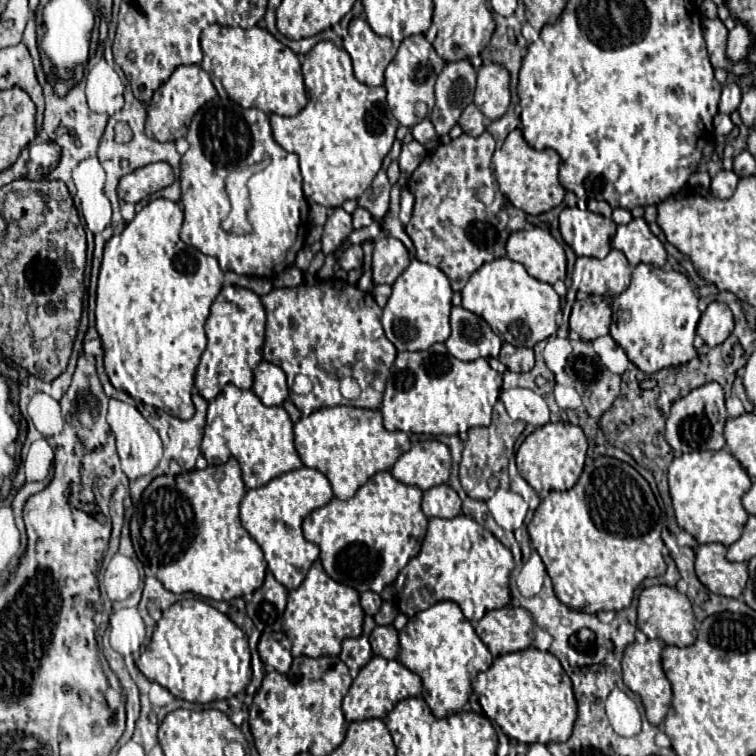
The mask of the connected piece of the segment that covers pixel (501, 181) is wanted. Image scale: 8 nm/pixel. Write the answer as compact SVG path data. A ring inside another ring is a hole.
M513 130L503 146L493 154L493 174L497 178L497 184L499 184L499 190L509 198L509 202L531 214L531 216L539 216L547 210L553 210L555 206L559 206L563 202L563 196L565 196L565 190L563 186L559 184L559 178L557 178L557 170L559 170L559 154L551 148L545 148L545 150L535 150L531 148L521 130Z

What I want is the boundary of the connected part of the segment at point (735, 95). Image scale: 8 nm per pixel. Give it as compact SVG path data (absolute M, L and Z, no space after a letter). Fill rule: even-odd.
M735 83L727 84L723 87L718 111L719 113L730 115L738 109L741 102L742 92L739 86Z

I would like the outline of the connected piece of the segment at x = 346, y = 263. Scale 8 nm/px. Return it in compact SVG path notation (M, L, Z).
M351 244L343 254L341 254L341 268L343 270L353 270L363 266L363 250L361 244Z

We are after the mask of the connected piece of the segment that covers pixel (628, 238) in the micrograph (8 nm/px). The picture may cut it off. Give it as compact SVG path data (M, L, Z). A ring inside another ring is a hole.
M635 218L625 226L617 226L617 234L611 246L621 250L631 266L637 266L641 262L651 266L663 266L667 262L667 252L661 240L651 234L643 218Z

